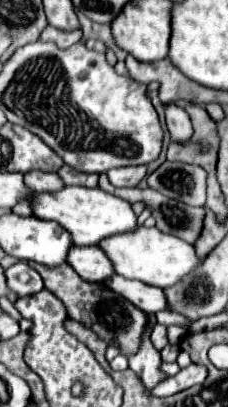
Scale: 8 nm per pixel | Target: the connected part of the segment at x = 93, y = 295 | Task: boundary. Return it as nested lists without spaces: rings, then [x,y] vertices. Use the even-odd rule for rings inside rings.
[[[33,263],[31,267],[41,275],[43,283],[45,283],[45,289],[49,289],[55,297],[59,297],[65,303],[67,315],[71,319],[75,319],[75,321],[87,325],[89,329],[93,329],[109,345],[117,345],[123,355],[131,355],[139,349],[143,325],[147,325],[147,313],[143,313],[141,309],[135,309],[135,305],[131,305],[125,297],[115,297],[115,293],[111,293],[109,289],[103,289],[103,285],[83,281],[65,263],[57,265],[57,267],[47,267],[47,265],[41,265],[41,263]]]

